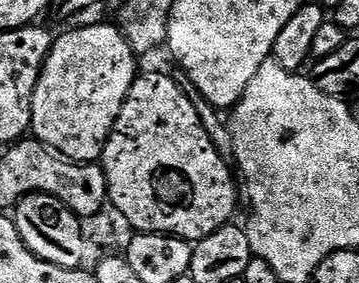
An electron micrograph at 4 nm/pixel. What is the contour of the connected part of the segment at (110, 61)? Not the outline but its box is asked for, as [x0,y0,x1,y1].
[30,23,137,163]

